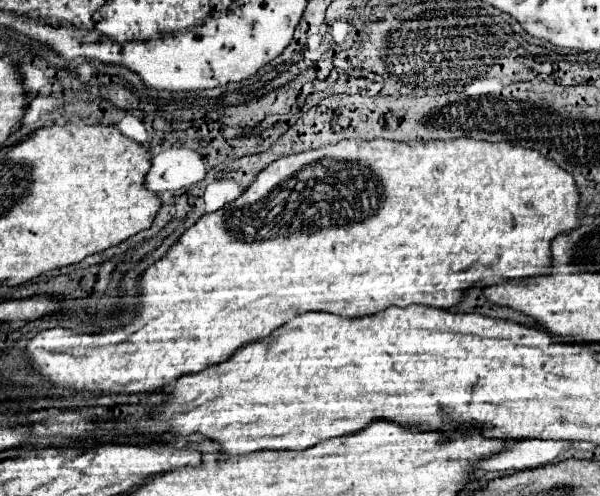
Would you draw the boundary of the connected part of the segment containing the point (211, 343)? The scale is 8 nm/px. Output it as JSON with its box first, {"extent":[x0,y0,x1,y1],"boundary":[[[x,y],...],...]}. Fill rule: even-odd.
{"extent":[27,139,579,393],"boundary":[[[347,139],[335,145],[325,145],[313,151],[301,151],[297,155],[287,155],[273,161],[263,169],[255,183],[247,191],[225,205],[219,211],[203,215],[197,225],[189,227],[183,237],[169,249],[169,253],[153,263],[141,277],[141,297],[135,319],[117,331],[107,331],[99,335],[79,335],[69,329],[47,329],[35,335],[27,345],[27,359],[33,369],[67,389],[89,389],[89,391],[111,391],[111,393],[149,393],[163,389],[181,375],[199,373],[209,365],[219,365],[227,361],[237,349],[247,343],[261,341],[269,337],[277,327],[291,321],[295,315],[307,311],[325,311],[343,317],[367,317],[375,315],[387,307],[409,307],[413,303],[451,309],[461,303],[467,289],[475,287],[479,281],[487,279],[527,279],[551,273],[551,241],[579,227],[579,189],[571,173],[561,169],[555,161],[543,157],[533,149],[511,143],[489,143],[475,139],[453,139],[453,141],[425,141],[425,143],[405,143],[389,139]]]}

